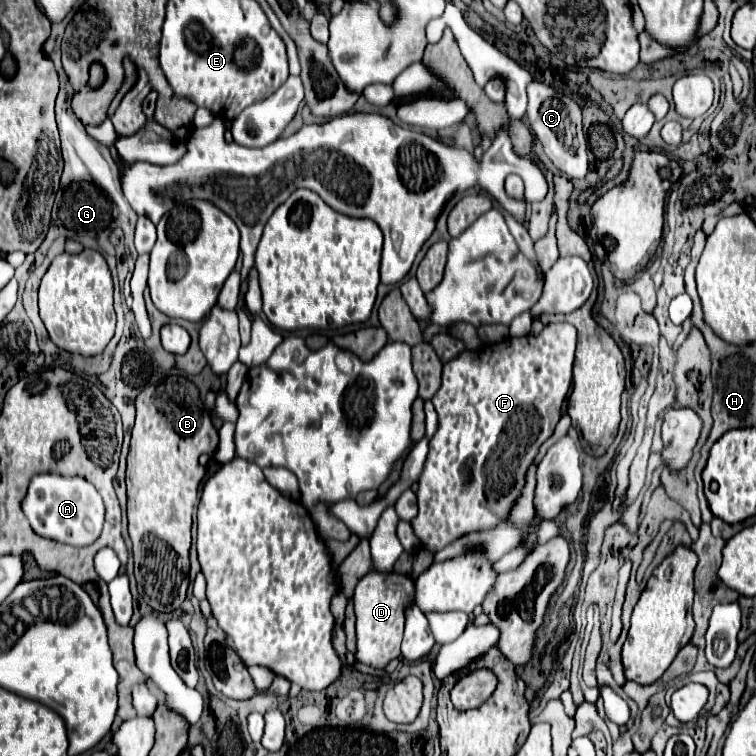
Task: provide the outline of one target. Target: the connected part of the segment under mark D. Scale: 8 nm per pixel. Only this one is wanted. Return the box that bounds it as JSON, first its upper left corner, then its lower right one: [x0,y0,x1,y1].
[354,573,416,667]

